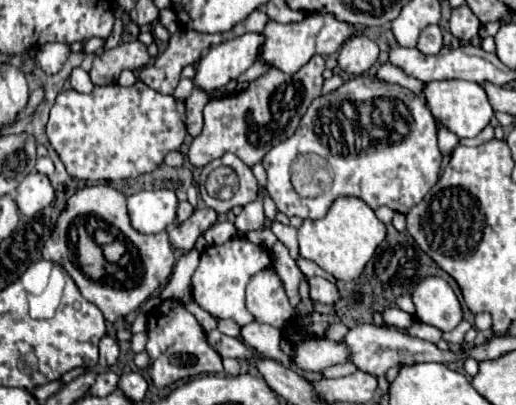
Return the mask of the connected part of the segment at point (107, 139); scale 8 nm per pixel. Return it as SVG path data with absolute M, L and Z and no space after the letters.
M141 80L131 88L123 88L119 84L95 86L93 92L89 94L81 94L77 90L63 90L55 98L47 122L47 138L55 152L59 154L61 162L65 164L69 176L91 182L137 178L141 174L153 172L171 150L181 148L185 136L187 136L185 118L179 112L177 100L173 96L155 92Z

